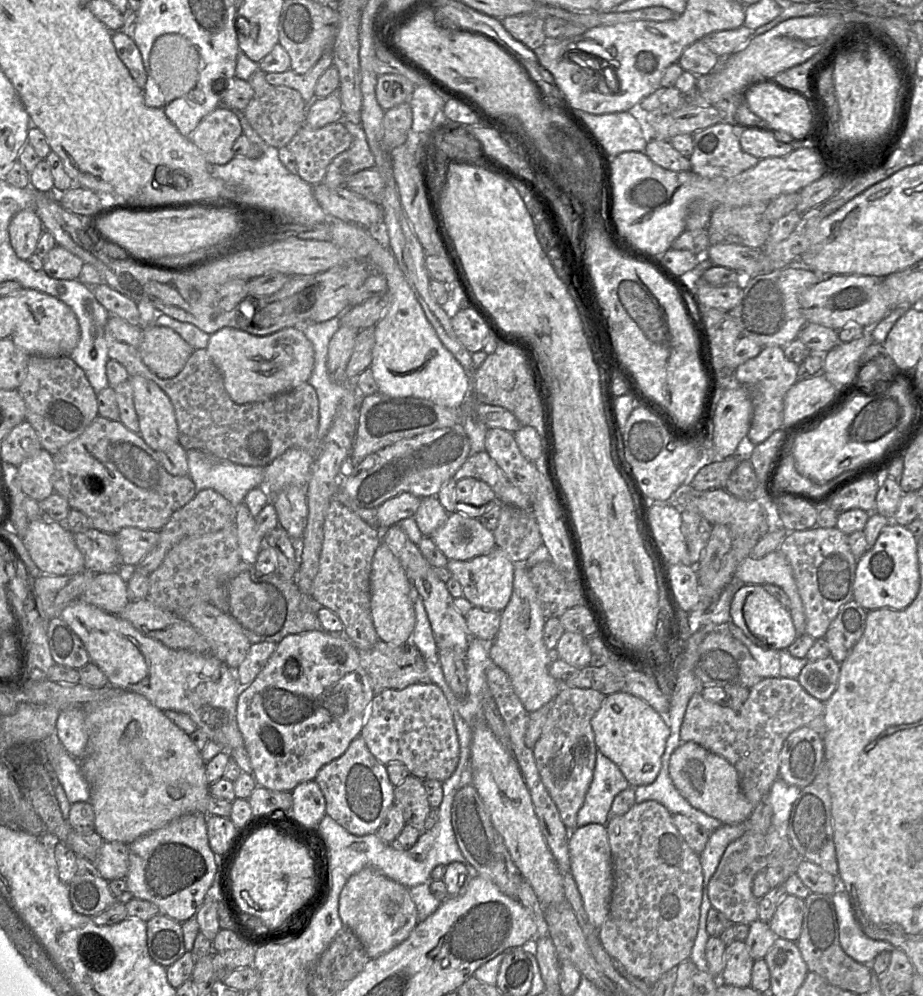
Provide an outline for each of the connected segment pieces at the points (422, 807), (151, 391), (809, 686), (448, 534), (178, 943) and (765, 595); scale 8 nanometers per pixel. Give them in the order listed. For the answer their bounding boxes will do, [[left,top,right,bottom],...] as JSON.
[[394,774,431,832],[131,376,178,452],[797,656,840,703],[430,512,496,560],[146,913,185,968],[730,584,798,651]]

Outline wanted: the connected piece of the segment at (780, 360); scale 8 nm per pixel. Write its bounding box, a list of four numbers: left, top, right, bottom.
[733,346,798,445]

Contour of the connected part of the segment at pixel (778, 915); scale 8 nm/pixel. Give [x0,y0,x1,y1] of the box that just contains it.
[768,894,804,942]

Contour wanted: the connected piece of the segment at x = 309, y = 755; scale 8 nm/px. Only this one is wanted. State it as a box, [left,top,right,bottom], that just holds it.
[237,629,375,792]

